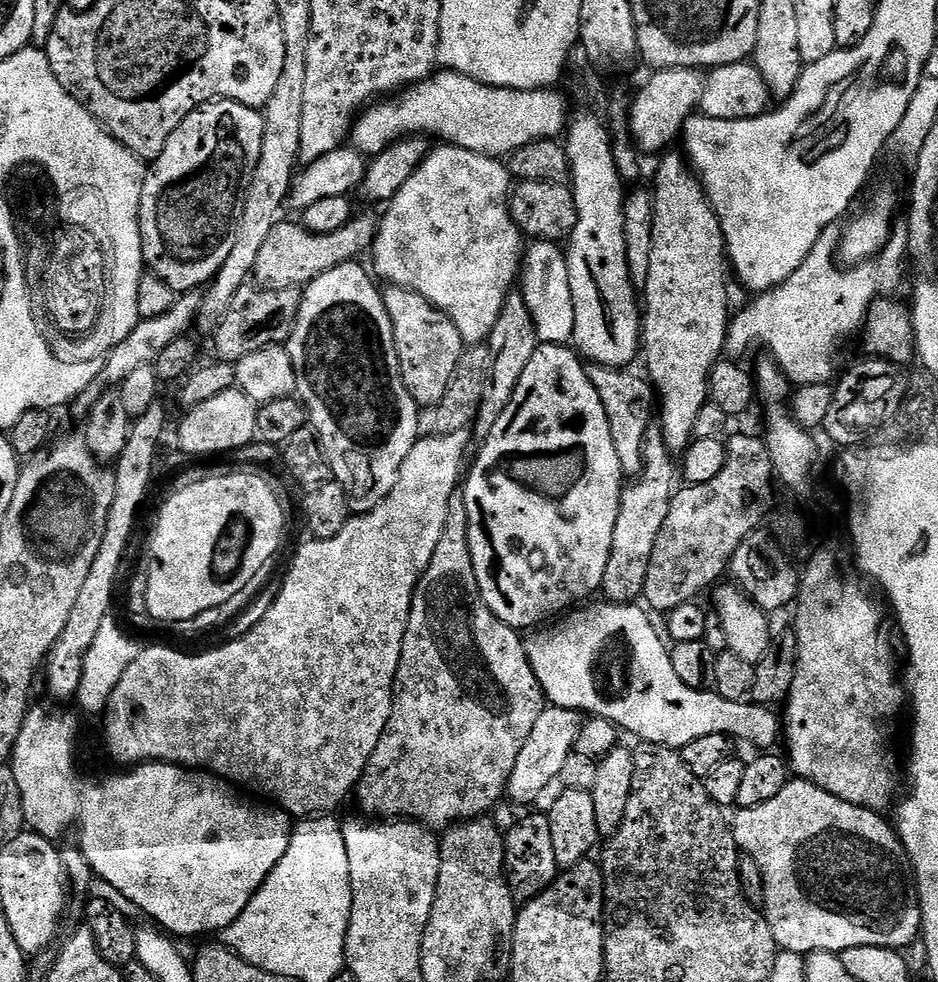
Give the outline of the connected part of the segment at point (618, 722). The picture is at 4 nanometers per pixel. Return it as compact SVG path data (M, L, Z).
M599 603L577 607L563 618L539 630L529 631L523 637L526 658L549 705L610 720L625 733L633 732L637 741L646 744L665 744L668 748L679 750L697 738L706 738L706 734L722 734L737 741L745 740L746 743L753 744L756 750L775 749L772 747L775 746L776 739L779 741L782 736L782 720L777 713L776 716L772 713L775 711L771 707L727 700L714 690L686 686L686 682L682 682L682 678L674 674L670 648L665 637L656 633L651 620L653 617L643 607Z

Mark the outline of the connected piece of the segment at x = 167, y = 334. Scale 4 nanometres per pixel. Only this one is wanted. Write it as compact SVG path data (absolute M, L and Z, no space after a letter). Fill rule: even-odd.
M199 291L185 292L177 295L174 306L170 306L166 314L160 314L158 318L141 319L136 323L134 330L130 330L130 334L126 334L126 338L122 338L122 342L118 342L118 346L114 346L114 350L104 357L104 365L96 381L83 394L76 397L74 409L76 408L80 418L87 417L88 409L98 402L98 398L106 391L106 386L119 386L126 378L130 378L134 370L147 364L155 365L158 354L162 354L166 346L185 339L189 335L188 331L197 323L201 299Z

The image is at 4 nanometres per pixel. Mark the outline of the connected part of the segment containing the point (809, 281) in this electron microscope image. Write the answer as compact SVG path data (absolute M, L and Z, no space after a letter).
M893 223L892 236L880 255L855 266L838 263L841 235L839 227L826 229L818 242L814 242L814 250L806 254L806 262L802 262L802 266L798 266L786 282L768 292L759 293L737 316L735 313L731 317L726 349L729 357L741 358L761 344L768 348L767 355L779 364L793 385L833 383L837 375L832 365L836 343L863 327L870 306L881 294L895 293L892 291L908 260L907 223Z

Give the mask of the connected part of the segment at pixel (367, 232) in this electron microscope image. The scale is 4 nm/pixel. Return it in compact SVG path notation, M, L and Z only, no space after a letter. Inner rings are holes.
M353 215L352 221L342 230L334 230L332 234L314 234L306 230L303 223L287 224L281 222L270 230L270 238L258 250L258 262L252 267L255 283L270 290L286 290L306 286L314 278L326 274L326 270L334 270L339 264L351 264L360 255L371 249L376 240L377 217Z

